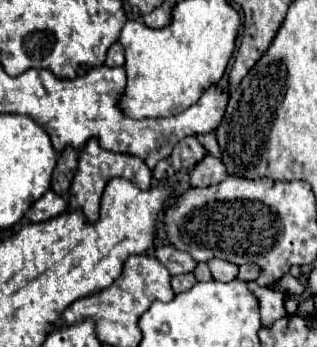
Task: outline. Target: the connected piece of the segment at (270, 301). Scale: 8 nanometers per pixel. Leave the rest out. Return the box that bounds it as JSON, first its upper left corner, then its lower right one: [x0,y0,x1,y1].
[247,281,287,327]

